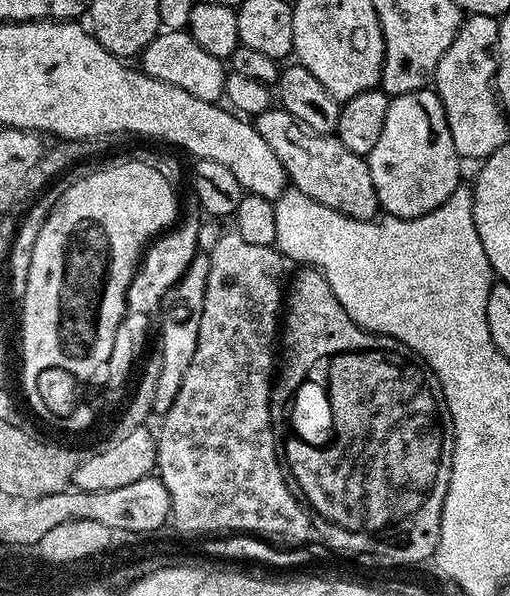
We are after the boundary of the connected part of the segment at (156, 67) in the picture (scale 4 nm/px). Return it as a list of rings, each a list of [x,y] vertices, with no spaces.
[[[162,30],[158,33],[141,52],[139,67],[146,75],[155,77],[167,85],[175,85],[183,89],[183,93],[199,97],[199,101],[217,103],[225,94],[226,64],[219,57],[211,57],[207,49],[202,49],[199,41],[195,41],[195,37],[191,37],[188,30]]]

